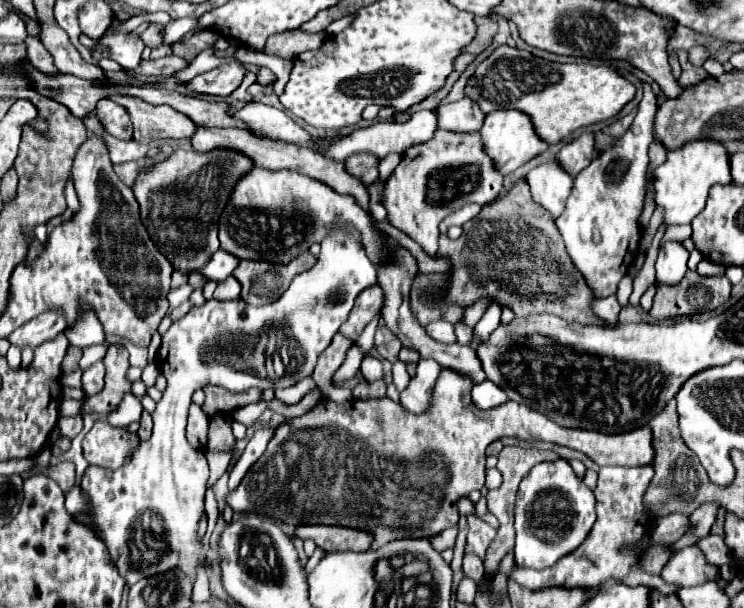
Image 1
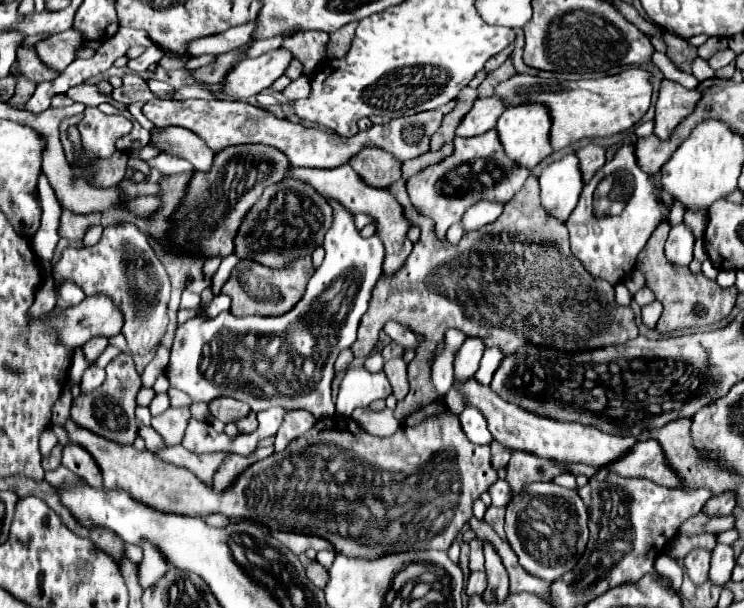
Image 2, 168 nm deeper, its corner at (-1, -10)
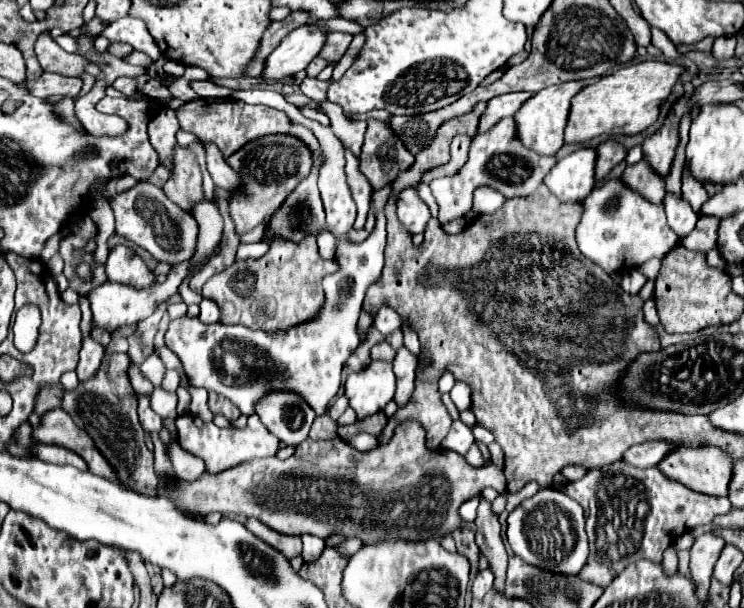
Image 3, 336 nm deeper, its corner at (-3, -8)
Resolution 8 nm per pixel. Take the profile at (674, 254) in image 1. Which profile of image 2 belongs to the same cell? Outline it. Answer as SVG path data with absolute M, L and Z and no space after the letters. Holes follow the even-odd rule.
M683 224L671 226L671 232L665 244L665 254L671 262L687 266L693 260L693 244L695 244L695 238L691 230L687 230L687 226Z

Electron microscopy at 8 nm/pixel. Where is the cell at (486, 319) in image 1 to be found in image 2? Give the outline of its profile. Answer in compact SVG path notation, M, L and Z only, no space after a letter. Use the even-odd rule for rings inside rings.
M465 340L455 356L455 380L465 384L473 378L479 368L479 360L483 356L483 342L481 340Z

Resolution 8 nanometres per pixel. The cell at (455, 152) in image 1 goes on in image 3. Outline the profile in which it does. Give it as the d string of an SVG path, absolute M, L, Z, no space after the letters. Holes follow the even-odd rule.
M503 118L485 134L475 134L471 138L469 160L457 174L437 178L429 184L439 204L439 222L447 224L451 220L463 218L471 210L473 192L479 186L491 186L507 198L529 196L529 192L535 192L535 188L543 182L553 164L557 164L555 156L537 156L535 152L529 152L529 148L525 148L513 134L513 118Z

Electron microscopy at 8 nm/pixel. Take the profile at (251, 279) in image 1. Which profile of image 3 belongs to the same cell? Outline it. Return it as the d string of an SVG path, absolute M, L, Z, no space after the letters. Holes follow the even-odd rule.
M315 236L299 244L275 240L265 256L235 262L209 278L203 286L203 298L211 298L219 304L221 322L225 324L243 324L261 330L289 328L289 324L309 320L309 316L317 312L321 306L321 276L333 272L333 268L337 268L335 260L323 260L319 256ZM273 252L289 252L289 258Z

